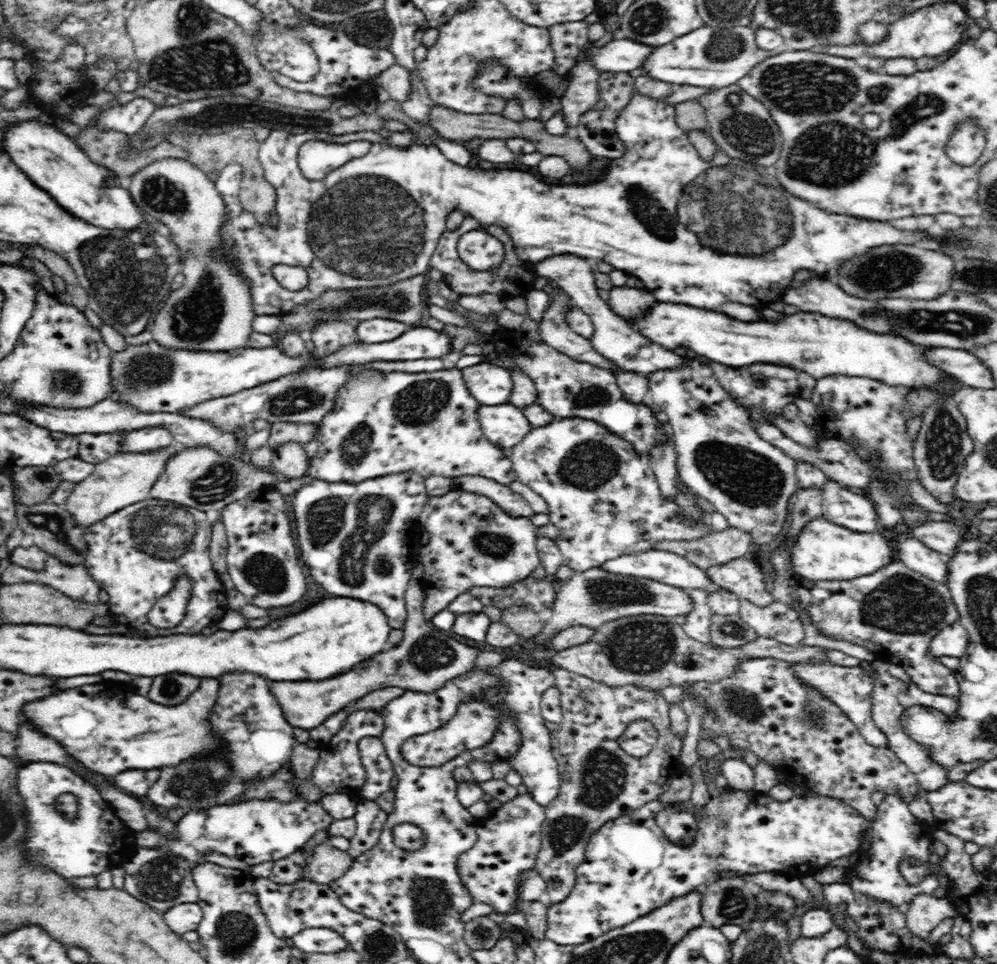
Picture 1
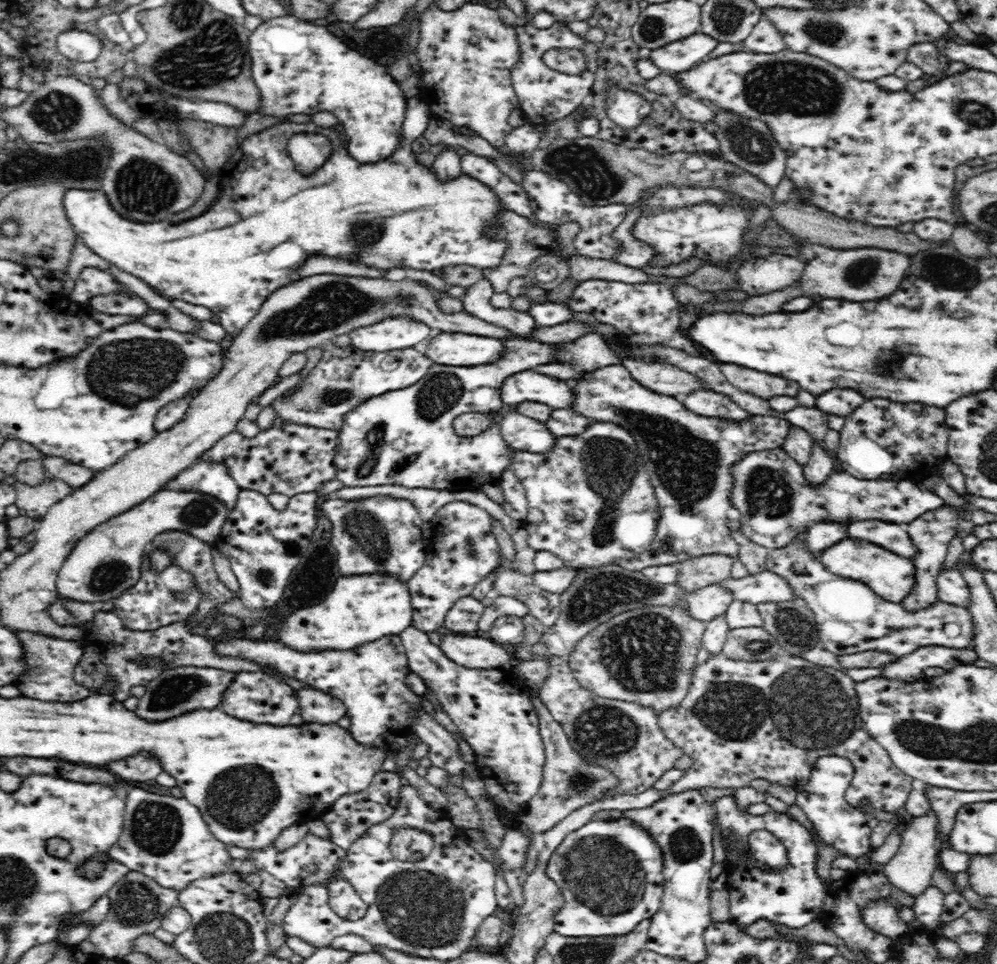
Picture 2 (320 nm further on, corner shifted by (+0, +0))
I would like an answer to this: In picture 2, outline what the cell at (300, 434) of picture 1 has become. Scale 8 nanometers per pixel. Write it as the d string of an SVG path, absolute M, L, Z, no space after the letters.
M276 416L271 428L261 430L253 438L237 431L230 432L210 451L204 452L198 462L224 464L240 490L252 489L266 498L270 494L284 494L292 498L298 493L317 493L324 484L338 480L338 469L334 465L340 446L338 438L338 431L288 423Z

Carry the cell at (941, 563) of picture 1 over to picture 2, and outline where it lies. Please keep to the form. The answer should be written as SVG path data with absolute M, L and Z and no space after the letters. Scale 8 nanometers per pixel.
M958 568L943 570L937 576L938 596L940 601L969 608L971 594L968 583Z

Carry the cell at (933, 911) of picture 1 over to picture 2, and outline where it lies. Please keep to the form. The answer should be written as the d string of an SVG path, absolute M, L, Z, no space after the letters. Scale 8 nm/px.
M928 810L928 812L914 817L901 835L901 843L896 854L883 866L883 872L894 887L910 893L917 899L920 895L929 891L932 874L939 867L938 825L939 820L933 810Z

